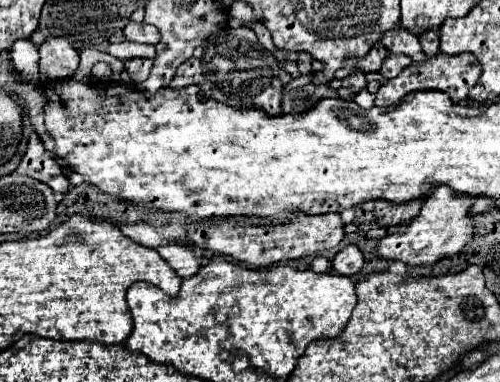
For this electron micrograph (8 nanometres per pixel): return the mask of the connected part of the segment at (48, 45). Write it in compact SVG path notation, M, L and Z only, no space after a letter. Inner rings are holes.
M48 38L40 46L40 80L72 76L78 68L78 52L64 38Z

